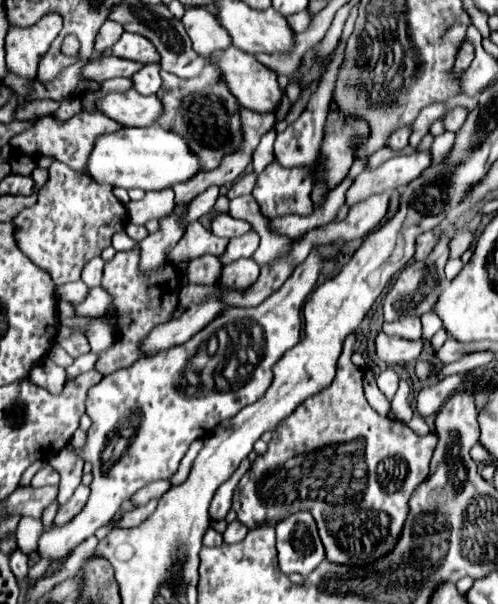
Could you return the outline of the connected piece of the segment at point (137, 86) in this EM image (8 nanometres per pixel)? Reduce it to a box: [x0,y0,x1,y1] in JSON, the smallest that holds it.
[131,64,161,96]

